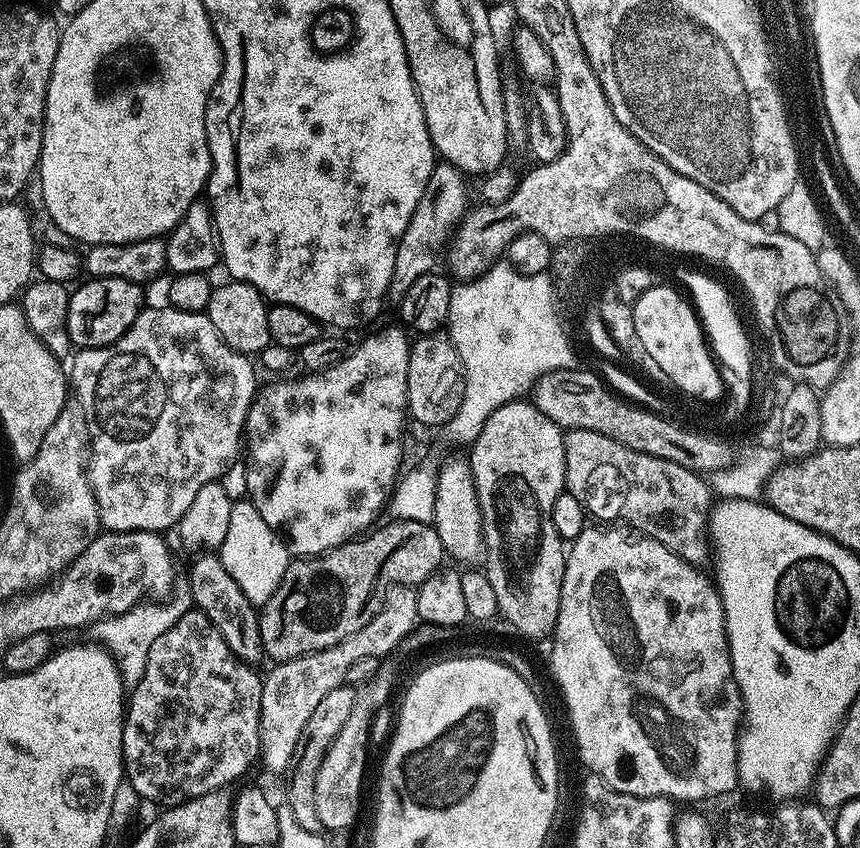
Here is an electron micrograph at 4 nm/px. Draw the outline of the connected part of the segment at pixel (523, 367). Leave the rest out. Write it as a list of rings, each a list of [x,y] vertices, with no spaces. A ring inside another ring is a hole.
[[[497,262],[477,280],[460,282],[453,287],[446,336],[458,350],[458,358],[464,367],[464,397],[462,406],[458,406],[458,414],[443,425],[446,443],[467,449],[478,434],[482,434],[482,426],[486,426],[486,418],[490,418],[494,410],[506,406],[511,400],[521,399],[524,391],[527,393],[545,373],[577,367],[576,356],[572,353],[574,345],[564,343],[564,336],[561,336],[556,318],[552,316],[548,282],[547,271],[523,276],[507,262]]]

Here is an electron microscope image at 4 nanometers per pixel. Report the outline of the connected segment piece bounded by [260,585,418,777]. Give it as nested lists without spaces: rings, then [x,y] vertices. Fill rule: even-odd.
[[[391,585],[387,592],[385,608],[378,609],[368,621],[365,619],[359,625],[361,628],[357,627],[342,642],[326,650],[277,663],[273,667],[276,669],[269,676],[263,677],[260,699],[260,751],[262,764],[264,760],[264,768],[270,775],[283,777],[289,771],[292,754],[310,714],[314,714],[318,702],[322,702],[322,698],[326,698],[330,690],[345,683],[344,675],[351,664],[358,662],[358,658],[367,656],[383,658],[398,646],[398,642],[413,635],[412,627],[418,624],[416,588]]]

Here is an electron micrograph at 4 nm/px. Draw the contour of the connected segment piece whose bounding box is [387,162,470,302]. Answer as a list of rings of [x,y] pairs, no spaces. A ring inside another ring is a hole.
[[[447,162],[437,163],[430,174],[430,182],[426,182],[426,190],[420,199],[420,205],[408,223],[408,229],[401,234],[396,246],[394,258],[394,274],[390,278],[387,299],[393,302],[403,300],[406,290],[422,278],[422,274],[433,271],[437,267],[436,255],[441,255],[442,249],[450,238],[450,230],[463,219],[469,207],[468,188],[464,185],[465,173]]]

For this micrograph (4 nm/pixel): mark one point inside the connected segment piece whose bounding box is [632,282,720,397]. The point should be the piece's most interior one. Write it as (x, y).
(669, 327)

